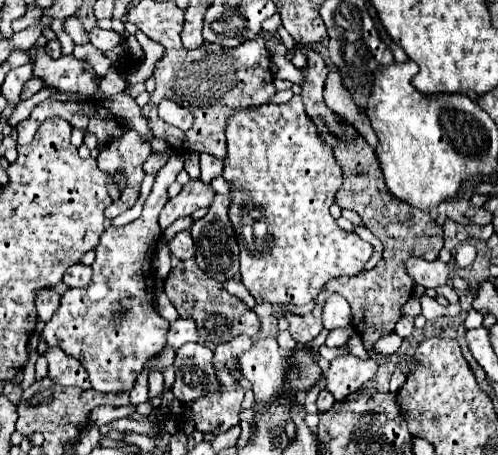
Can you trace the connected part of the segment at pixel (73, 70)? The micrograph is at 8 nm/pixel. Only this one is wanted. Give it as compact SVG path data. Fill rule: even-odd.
M37 47L37 59L33 65L33 77L39 77L45 87L55 87L63 93L95 93L93 69L87 61L75 59L73 55L51 59L43 47Z

